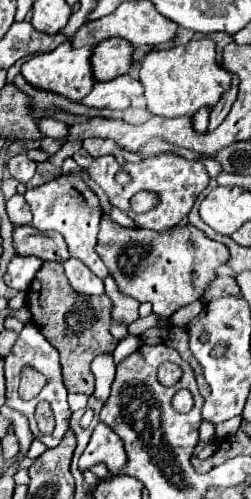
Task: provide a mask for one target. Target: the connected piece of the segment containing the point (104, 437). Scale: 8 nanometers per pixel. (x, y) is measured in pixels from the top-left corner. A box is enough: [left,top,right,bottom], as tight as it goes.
[78,422,126,474]

